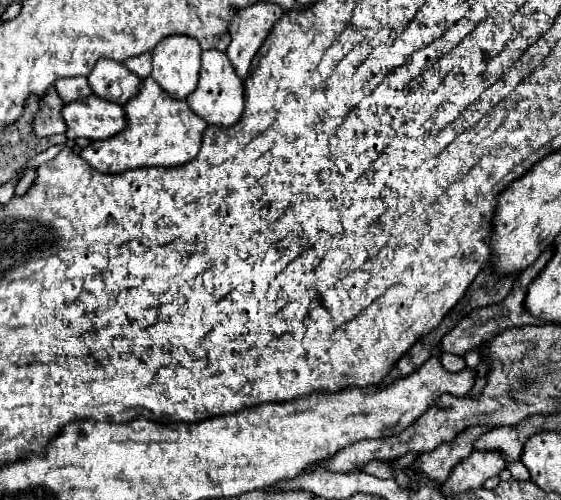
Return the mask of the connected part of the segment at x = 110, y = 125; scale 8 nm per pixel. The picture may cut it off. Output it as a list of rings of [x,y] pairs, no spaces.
[[[95,94],[65,104],[63,118],[67,122],[68,139],[87,138],[89,140],[105,140],[125,130],[127,114],[123,106],[113,104]]]

